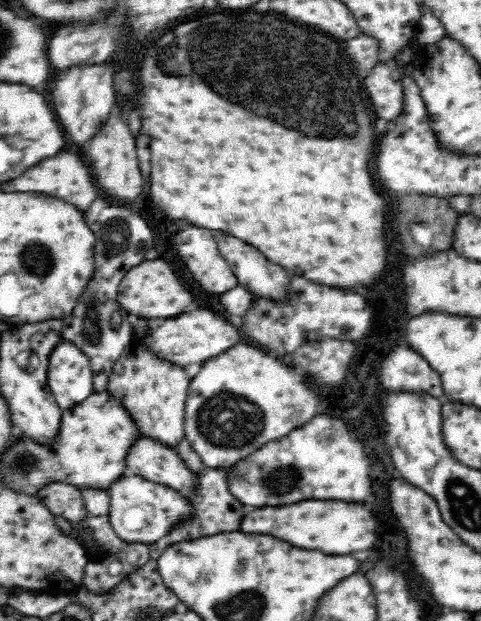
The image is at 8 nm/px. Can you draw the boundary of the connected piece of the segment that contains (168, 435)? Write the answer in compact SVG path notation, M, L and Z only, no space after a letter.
M131 343L115 362L107 391L128 407L142 437L153 437L174 447L184 437L185 402L192 380L185 374L184 366L161 357L145 343Z

